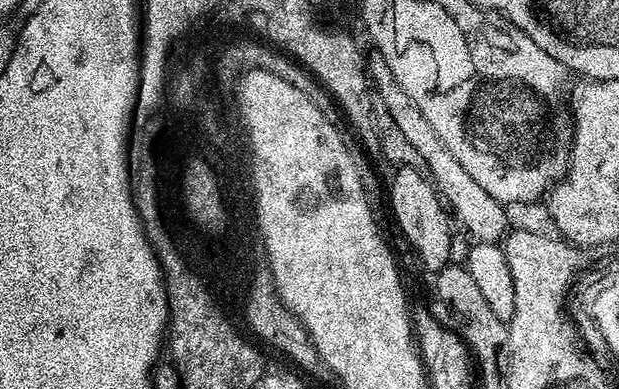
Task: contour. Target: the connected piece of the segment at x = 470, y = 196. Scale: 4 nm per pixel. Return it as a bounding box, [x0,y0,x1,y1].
[365,53,509,242]

